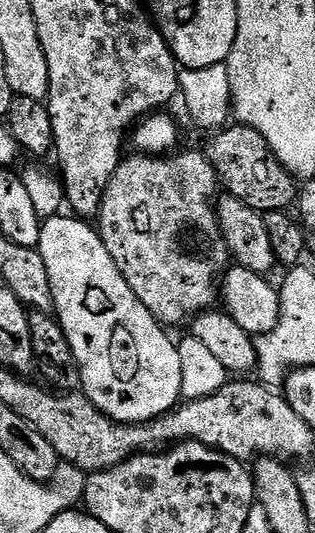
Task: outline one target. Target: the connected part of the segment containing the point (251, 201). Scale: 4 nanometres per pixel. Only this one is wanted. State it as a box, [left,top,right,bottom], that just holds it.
[204,124,299,212]

